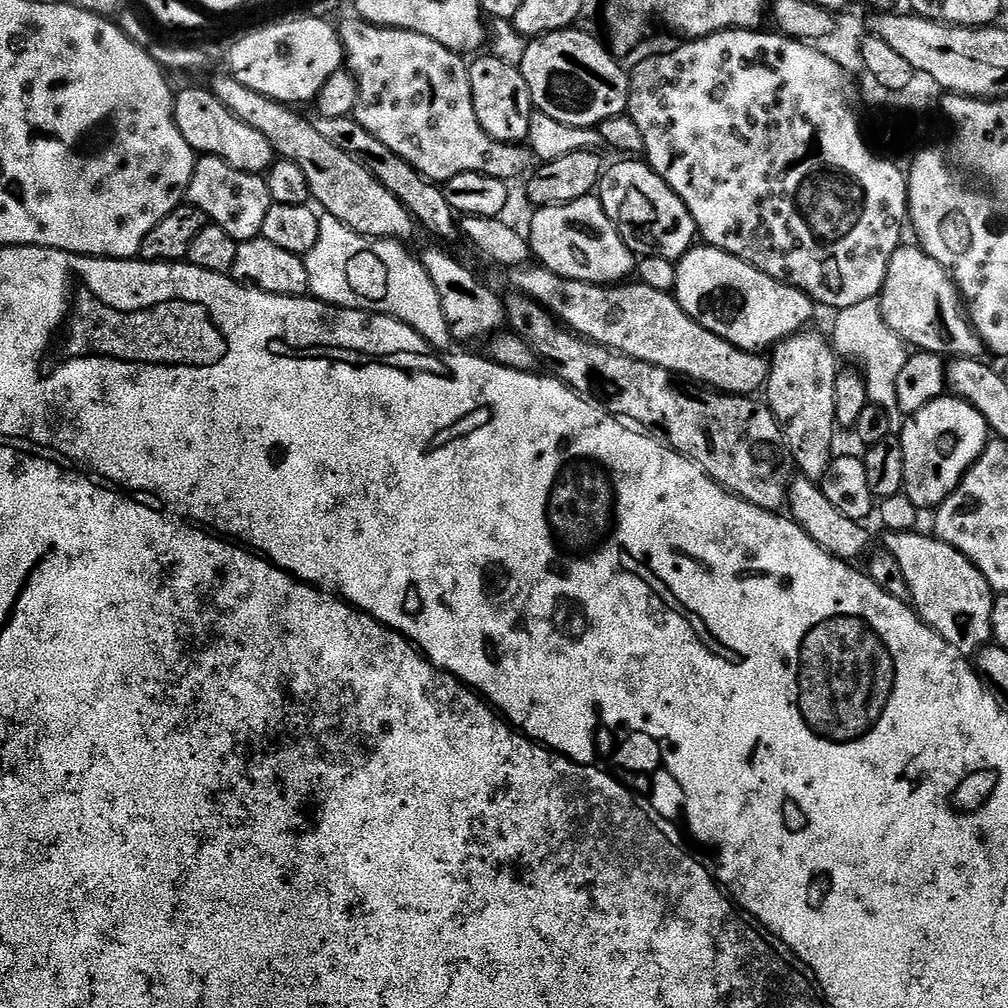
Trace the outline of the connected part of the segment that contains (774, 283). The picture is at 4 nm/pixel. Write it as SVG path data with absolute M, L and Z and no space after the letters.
M693 246L685 256L680 257L676 264L674 295L687 316L694 317L706 330L718 334L743 352L763 353L781 340L805 331L811 325L808 323L812 320L812 308L814 309L814 302L801 288L783 284L781 280L775 280L773 276L767 276L762 270L747 264L742 258L711 246Z

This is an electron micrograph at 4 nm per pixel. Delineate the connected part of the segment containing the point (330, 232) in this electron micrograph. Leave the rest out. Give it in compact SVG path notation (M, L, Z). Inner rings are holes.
M324 214L320 216L318 242L304 256L308 271L308 291L317 300L335 304L337 308L357 308L360 312L374 312L377 316L392 316L403 324L411 326L415 332L433 349L444 350L453 343L448 323L442 314L442 302L438 302L438 290L430 282L430 274L415 255L407 252L399 240L381 240L374 236L363 236L350 230L338 218Z

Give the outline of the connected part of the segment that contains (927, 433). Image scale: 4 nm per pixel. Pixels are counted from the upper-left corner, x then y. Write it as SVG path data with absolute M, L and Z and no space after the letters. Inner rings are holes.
M945 394L943 396L939 396L936 400L931 400L929 404L922 406L922 410L911 413L911 415L909 415L905 420L908 421L905 422L904 429L898 433L898 439L900 445L902 446L902 454L904 455L904 487L902 492L903 495L910 498L910 502L914 502L916 509L924 510L924 508L929 508L929 510L932 510L940 505L941 502L943 502L944 499L946 499L946 497L960 485L964 475L967 474L973 466L975 466L976 459L982 455L985 446L988 445L990 439L990 429L988 423L986 422L986 418L982 413L980 413L974 406L970 406L967 400L961 400L951 394Z

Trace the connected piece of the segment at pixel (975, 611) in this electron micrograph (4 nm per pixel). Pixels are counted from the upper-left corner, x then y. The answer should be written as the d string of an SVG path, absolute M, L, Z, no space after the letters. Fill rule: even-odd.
M887 531L884 534L883 547L895 558L906 576L907 588L912 596L911 603L917 611L917 616L960 653L967 656L975 655L991 641L992 612L995 600L992 588L986 582L982 572L960 551L954 550L948 543L937 540L933 535L926 536L918 533Z

